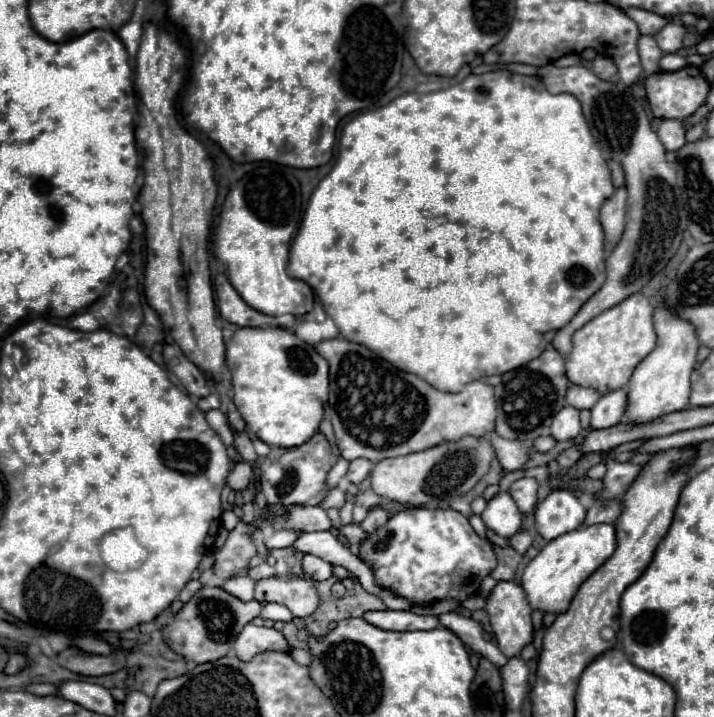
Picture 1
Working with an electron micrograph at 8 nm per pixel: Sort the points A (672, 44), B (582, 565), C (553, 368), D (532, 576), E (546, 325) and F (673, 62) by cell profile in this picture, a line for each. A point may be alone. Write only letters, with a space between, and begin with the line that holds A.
A
B D
C
E
F

